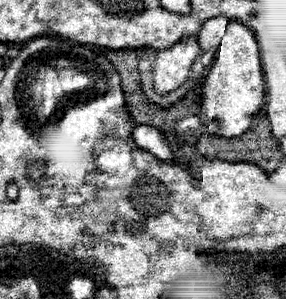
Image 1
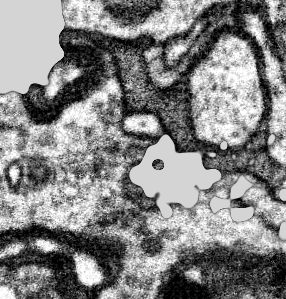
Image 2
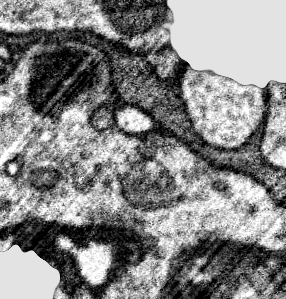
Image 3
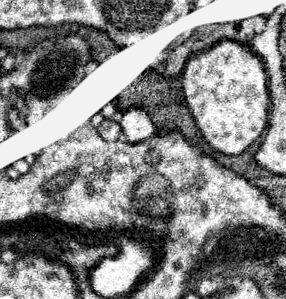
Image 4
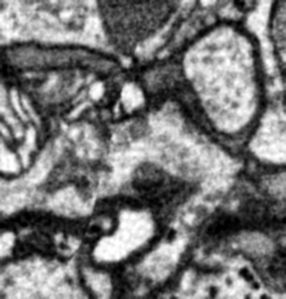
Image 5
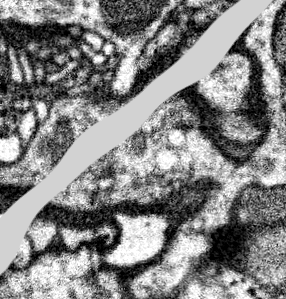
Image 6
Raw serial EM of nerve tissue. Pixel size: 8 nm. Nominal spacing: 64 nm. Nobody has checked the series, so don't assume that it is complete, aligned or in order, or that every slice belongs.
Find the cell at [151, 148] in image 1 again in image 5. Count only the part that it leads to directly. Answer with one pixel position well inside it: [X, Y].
[131, 95]

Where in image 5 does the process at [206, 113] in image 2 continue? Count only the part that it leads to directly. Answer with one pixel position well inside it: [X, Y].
[221, 66]

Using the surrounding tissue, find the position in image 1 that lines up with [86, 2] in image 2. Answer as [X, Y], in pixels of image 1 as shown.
[85, 13]

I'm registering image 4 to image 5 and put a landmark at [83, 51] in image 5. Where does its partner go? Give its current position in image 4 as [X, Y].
[79, 31]

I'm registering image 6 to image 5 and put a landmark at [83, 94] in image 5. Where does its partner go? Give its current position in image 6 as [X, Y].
[76, 74]

